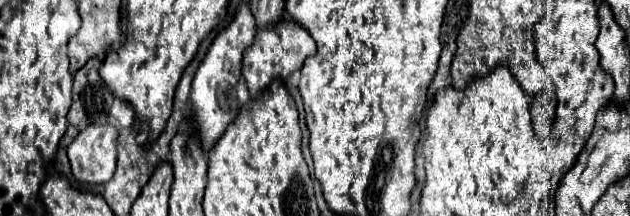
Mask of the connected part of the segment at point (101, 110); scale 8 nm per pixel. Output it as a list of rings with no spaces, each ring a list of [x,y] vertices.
[[[92,57],[74,73],[74,103],[68,111],[68,123],[86,127],[108,117],[114,95],[98,75],[100,59]]]

